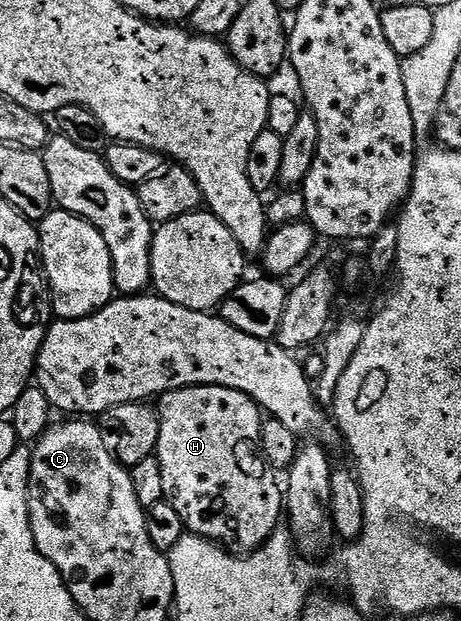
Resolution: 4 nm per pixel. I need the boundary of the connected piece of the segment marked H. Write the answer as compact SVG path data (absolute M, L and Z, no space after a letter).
M181 387L178 391L167 391L161 396L157 404L158 420L160 421L160 437L158 438L158 450L156 458L160 465L160 478L163 482L162 497L165 502L180 513L180 521L184 521L187 532L198 535L201 539L209 539L210 542L221 545L231 553L249 553L257 551L260 547L265 547L270 540L273 531L279 530L278 518L284 515L284 491L274 478L275 472L266 461L266 456L262 454L262 421L263 412L257 403L253 403L248 396L239 391L224 389L223 387Z

